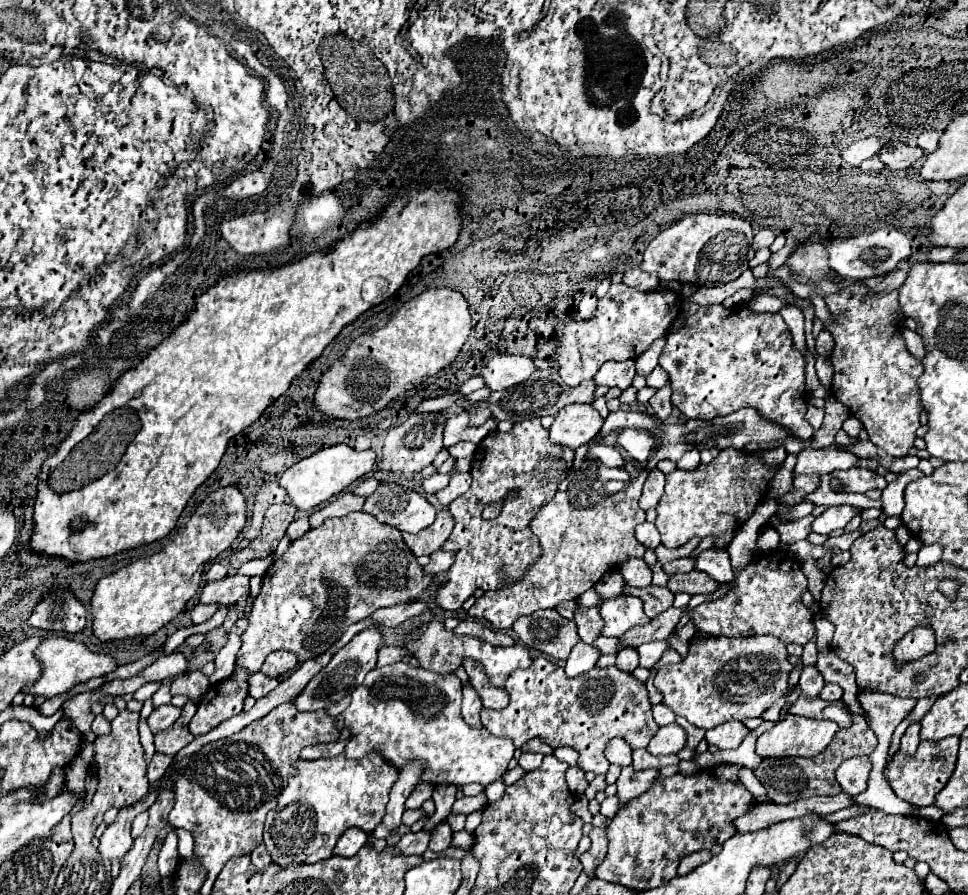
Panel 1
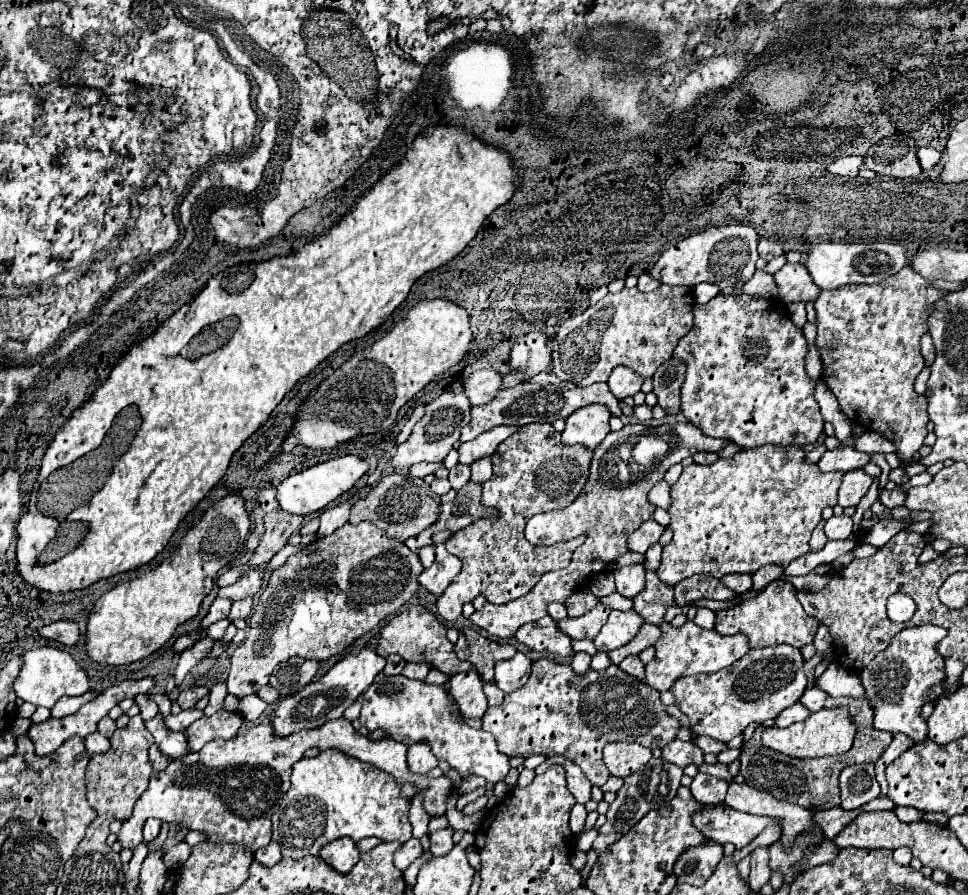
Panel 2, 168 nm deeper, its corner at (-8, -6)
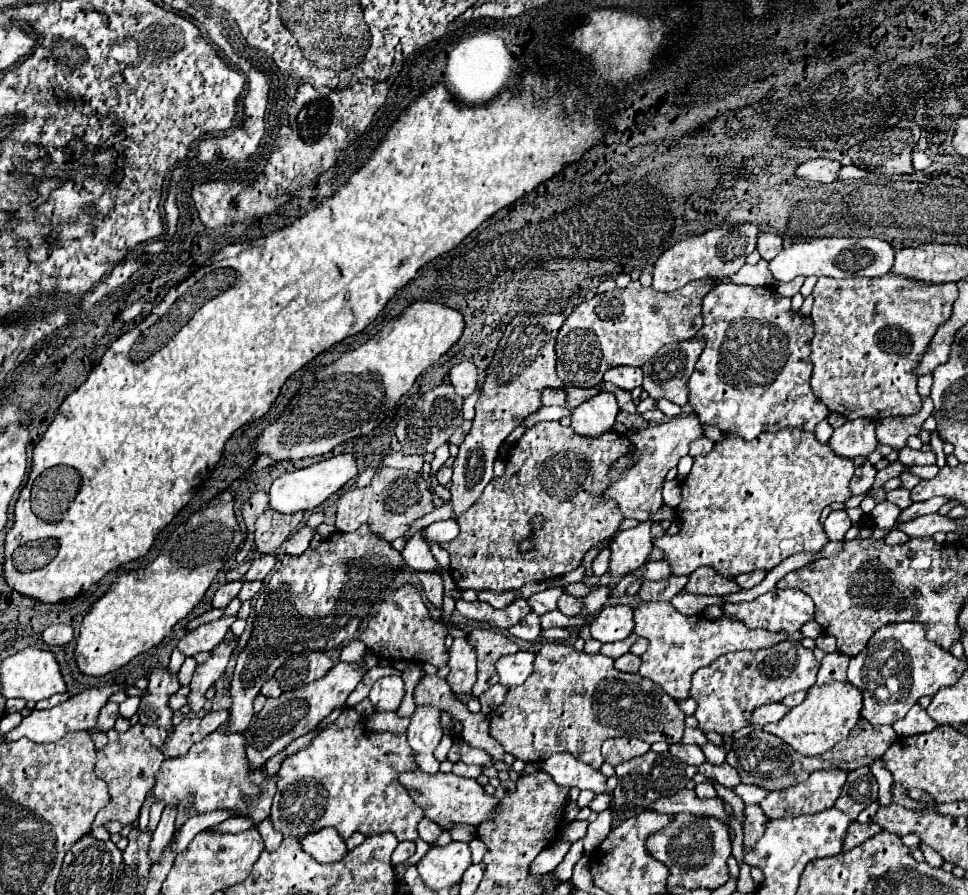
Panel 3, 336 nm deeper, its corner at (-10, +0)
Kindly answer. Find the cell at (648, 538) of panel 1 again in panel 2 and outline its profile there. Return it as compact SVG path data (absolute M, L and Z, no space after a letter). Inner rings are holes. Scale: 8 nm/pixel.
M648 519L644 525L640 525L628 539L628 547L630 551L636 551L636 553L646 553L646 549L650 545L654 545L660 535L664 533L664 527L658 525L654 519Z

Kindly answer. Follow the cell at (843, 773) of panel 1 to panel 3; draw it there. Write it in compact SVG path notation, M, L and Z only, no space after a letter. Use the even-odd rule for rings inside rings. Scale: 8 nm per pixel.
M860 767L848 773L848 781L842 789L842 795L836 799L834 807L848 813L850 819L856 819L878 797L878 783L868 767Z

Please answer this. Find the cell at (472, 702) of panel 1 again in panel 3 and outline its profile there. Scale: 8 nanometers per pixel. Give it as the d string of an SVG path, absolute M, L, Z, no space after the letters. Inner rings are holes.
M450 625L448 633L454 639L454 643L450 649L450 661L448 661L450 675L446 677L446 681L454 693L468 695L470 713L480 713L480 703L470 693L470 689L476 681L476 653L470 647L470 643L466 641L466 633L458 625Z

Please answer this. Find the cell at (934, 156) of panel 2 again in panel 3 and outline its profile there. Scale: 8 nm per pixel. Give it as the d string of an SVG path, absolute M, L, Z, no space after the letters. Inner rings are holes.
M914 149L914 153L912 153L912 167L914 167L914 171L924 171L924 169L928 169L930 165L932 165L930 157L928 157L926 153Z

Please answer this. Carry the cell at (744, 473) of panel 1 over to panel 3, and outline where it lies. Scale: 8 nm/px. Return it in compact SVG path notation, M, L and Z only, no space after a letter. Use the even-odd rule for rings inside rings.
M784 427L780 431L772 431L772 433L762 433L758 435L756 439L752 441L746 441L742 439L740 435L726 435L724 441L716 441L714 443L714 449L708 453L708 455L698 455L694 457L694 467L690 471L690 475L682 481L682 503L678 505L676 513L678 513L678 519L682 523L678 535L662 535L658 539L654 539L654 545L660 547L664 551L664 559L672 565L672 571L674 575L690 575L692 571L696 571L698 567L702 565L708 565L708 567L714 567L720 575L728 577L728 579L734 579L736 575L742 575L742 573L748 573L748 571L754 571L754 569L766 569L766 571L772 571L776 565L780 565L786 557L794 555L794 553L800 553L800 551L820 551L826 543L828 543L828 537L820 525L820 513L826 505L830 505L832 501L848 501L852 497L850 493L850 479L854 475L854 465L850 459L846 457L840 457L832 451L832 447L828 443L820 443L816 439L814 433L810 431L804 431L804 429L792 429L792 427Z

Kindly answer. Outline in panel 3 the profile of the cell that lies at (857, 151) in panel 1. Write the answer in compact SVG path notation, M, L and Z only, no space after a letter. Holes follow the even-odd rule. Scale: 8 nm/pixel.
M812 159L802 163L796 169L796 177L804 179L804 181L816 181L816 183L832 183L838 175L840 163L838 161L830 161L830 159Z

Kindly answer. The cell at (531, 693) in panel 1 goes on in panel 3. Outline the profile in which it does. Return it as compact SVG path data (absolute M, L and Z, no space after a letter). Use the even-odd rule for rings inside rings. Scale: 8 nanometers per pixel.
M562 641L544 643L536 653L534 673L518 687L512 687L506 695L502 707L498 707L490 717L490 735L504 747L504 751L522 759L524 763L542 763L546 757L554 753L568 751L576 759L582 759L594 769L600 769L602 755L600 747L610 737L626 737L626 735L644 735L646 743L664 741L680 743L684 733L686 715L680 711L678 703L672 697L666 697L662 689L658 689L652 681L646 681L638 673L622 673L614 669L614 661L610 657L602 657L600 653L584 653L576 651L572 645Z

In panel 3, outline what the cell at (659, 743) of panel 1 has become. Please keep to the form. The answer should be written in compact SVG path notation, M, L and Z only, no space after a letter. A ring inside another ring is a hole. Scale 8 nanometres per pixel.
M676 743L670 747L670 753L680 757L686 765L702 765L706 761L702 749L698 745L682 745L682 743Z

